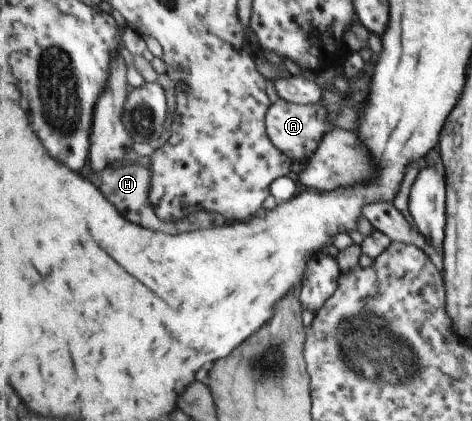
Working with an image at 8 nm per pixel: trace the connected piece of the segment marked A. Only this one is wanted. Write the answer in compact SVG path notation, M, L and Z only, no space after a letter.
M280 98L271 104L269 112L265 116L265 124L267 134L269 134L271 141L282 150L286 156L291 158L291 161L307 160L311 158L317 148L323 142L323 136L329 134L335 124L331 122L329 116L329 108L325 106L324 102L317 102L317 104L299 105Z

